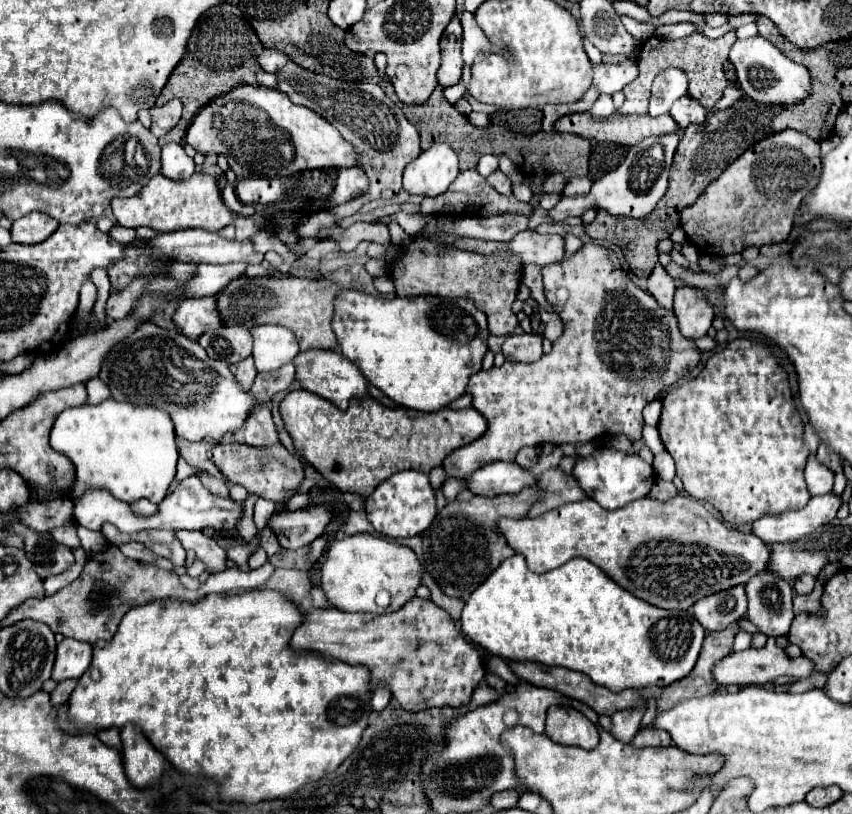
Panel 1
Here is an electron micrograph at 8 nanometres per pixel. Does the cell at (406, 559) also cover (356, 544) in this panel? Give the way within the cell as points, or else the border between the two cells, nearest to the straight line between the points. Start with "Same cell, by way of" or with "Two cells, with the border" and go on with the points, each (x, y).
Same cell, by way of (381, 552)

